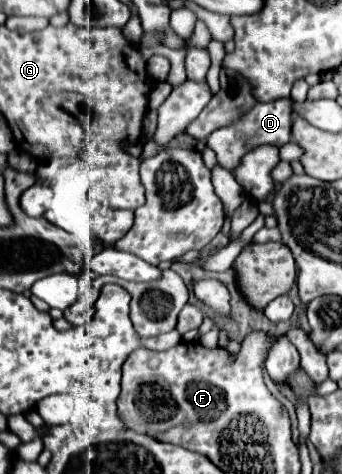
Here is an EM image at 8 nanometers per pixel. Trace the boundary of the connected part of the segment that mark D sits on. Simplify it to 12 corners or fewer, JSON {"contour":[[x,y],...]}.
{"contour":[[293,99],[259,103],[207,137],[225,169],[291,141]]}

